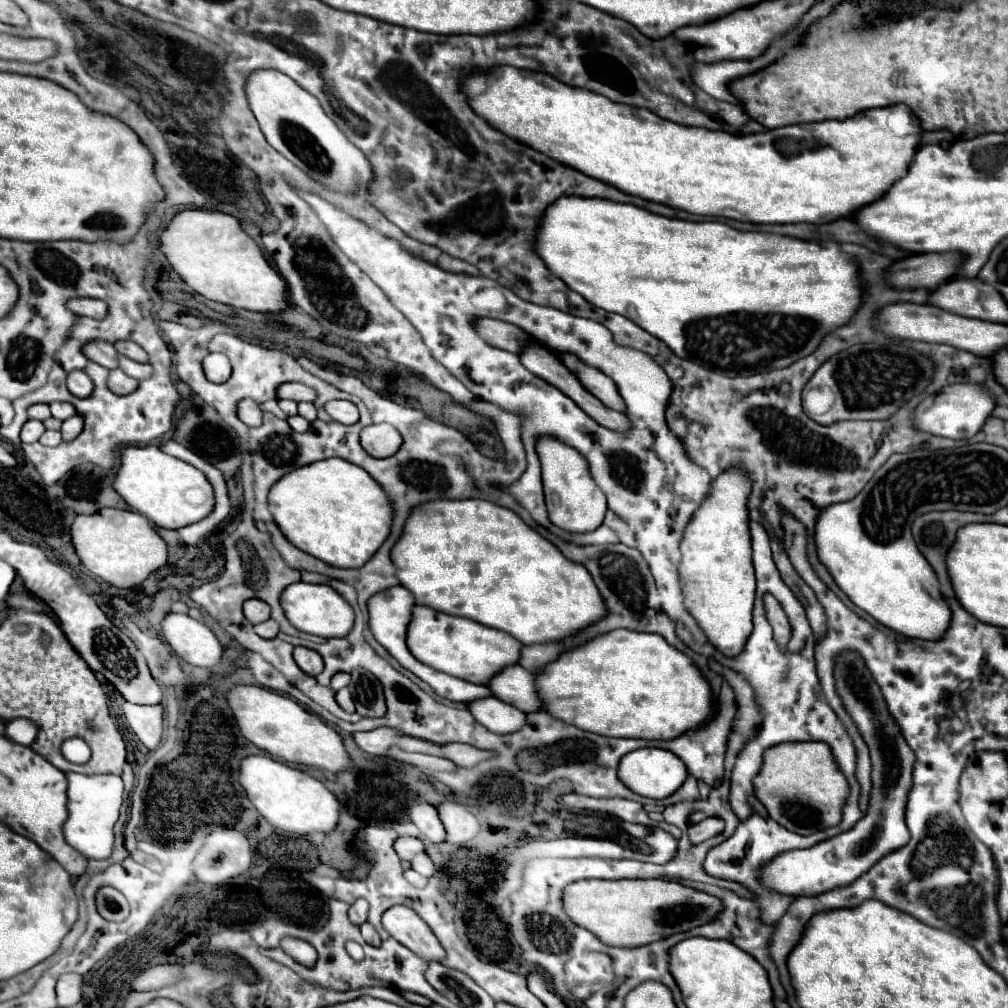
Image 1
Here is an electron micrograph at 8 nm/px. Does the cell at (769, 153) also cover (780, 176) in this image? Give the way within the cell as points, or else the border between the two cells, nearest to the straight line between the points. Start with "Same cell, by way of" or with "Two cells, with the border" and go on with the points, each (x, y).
Same cell, by way of (774, 164)

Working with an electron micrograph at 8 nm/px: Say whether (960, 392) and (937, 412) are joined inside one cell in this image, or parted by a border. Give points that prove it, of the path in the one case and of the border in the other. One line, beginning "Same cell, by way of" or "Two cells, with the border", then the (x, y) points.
Same cell, by way of (946, 411)

